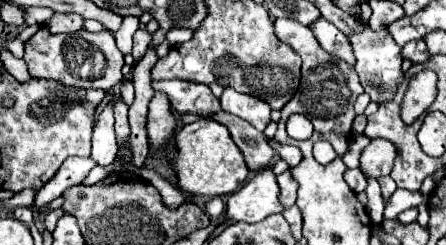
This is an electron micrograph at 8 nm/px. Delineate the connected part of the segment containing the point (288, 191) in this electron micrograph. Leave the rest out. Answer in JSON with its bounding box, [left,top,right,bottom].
[277,170,297,208]

